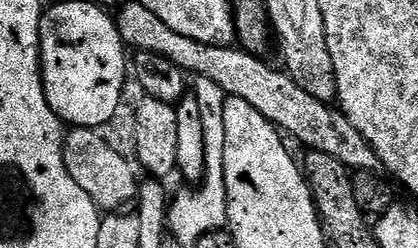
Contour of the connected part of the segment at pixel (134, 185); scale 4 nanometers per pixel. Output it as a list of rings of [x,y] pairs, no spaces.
[[[94,129],[67,130],[64,139],[64,162],[66,171],[74,178],[74,183],[94,199],[94,203],[102,211],[120,211],[137,200],[138,197],[138,169],[131,160],[127,161],[110,142],[104,138],[103,132]]]

